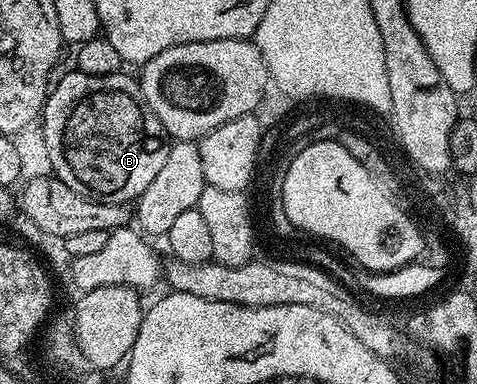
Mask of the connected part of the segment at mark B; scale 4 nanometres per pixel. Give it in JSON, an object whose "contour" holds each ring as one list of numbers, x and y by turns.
{"contour":[[105,93,105,97,85,101,85,105,73,113,73,121,69,121,69,158,64,164,73,172,72,180,94,198,116,205,133,203,143,191,147,191,151,179,155,179,157,172,163,168,170,144,171,138,163,123,159,123,155,114,140,100,129,101,129,97,121,97,121,93]]}

